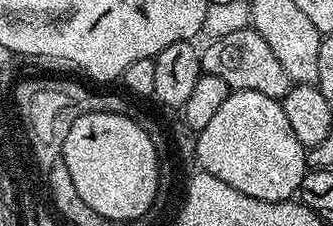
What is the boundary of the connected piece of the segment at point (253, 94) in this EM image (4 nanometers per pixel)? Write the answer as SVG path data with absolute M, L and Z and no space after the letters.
M255 90L230 91L227 102L219 106L219 111L211 117L211 122L207 122L207 126L203 126L203 130L196 133L195 143L195 160L196 163L201 163L200 171L219 178L219 182L227 182L227 186L251 198L293 200L301 191L301 183L307 171L307 149L301 145L299 138L295 138L287 122L287 114L283 114L281 101L267 98L267 94L259 94Z

